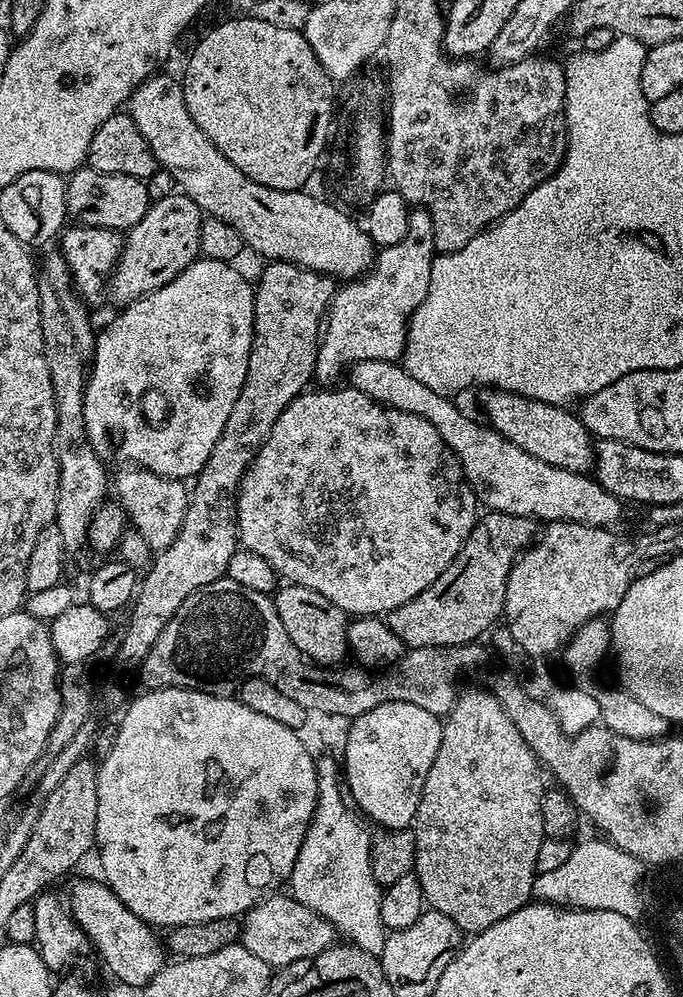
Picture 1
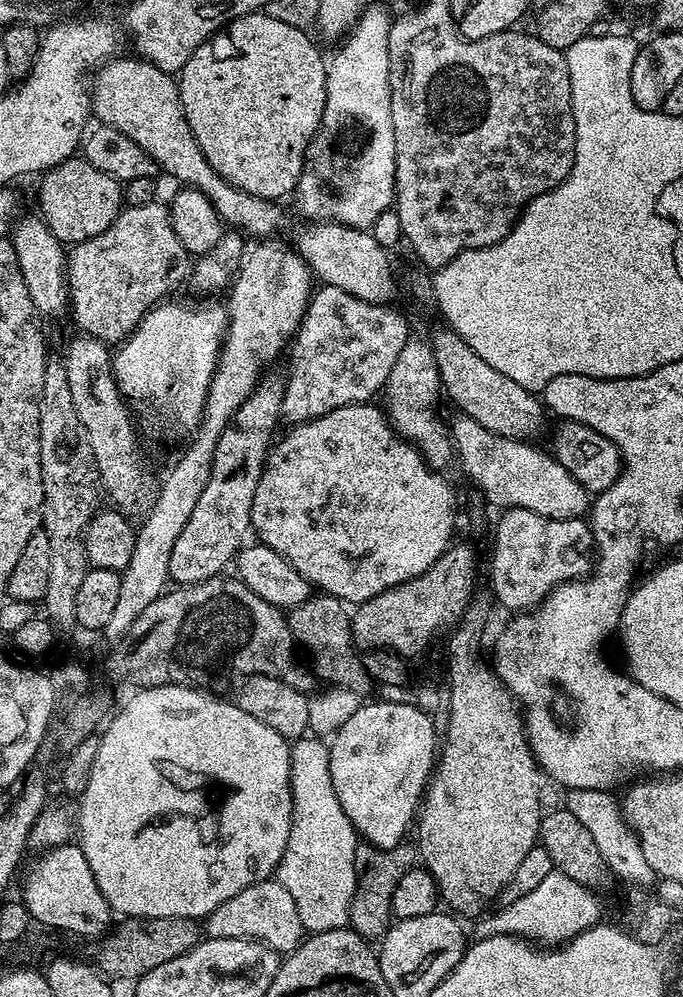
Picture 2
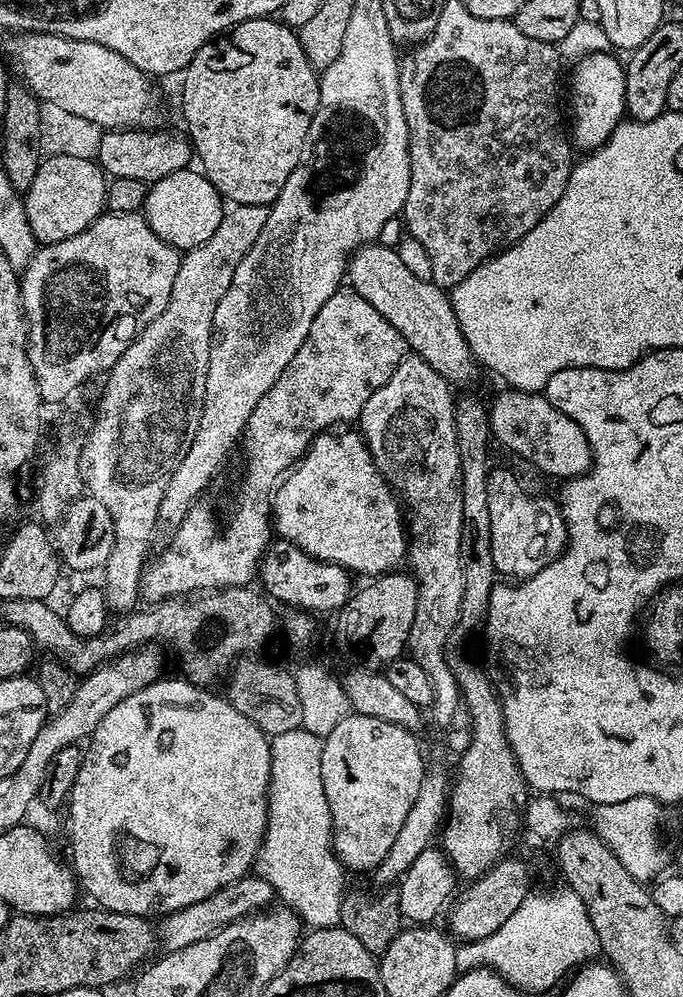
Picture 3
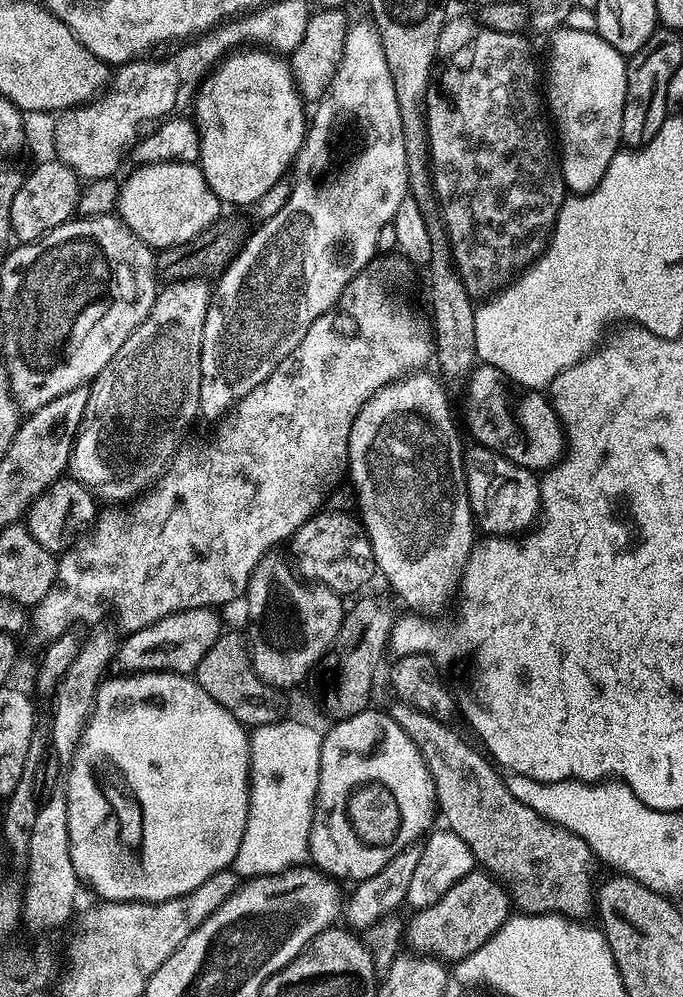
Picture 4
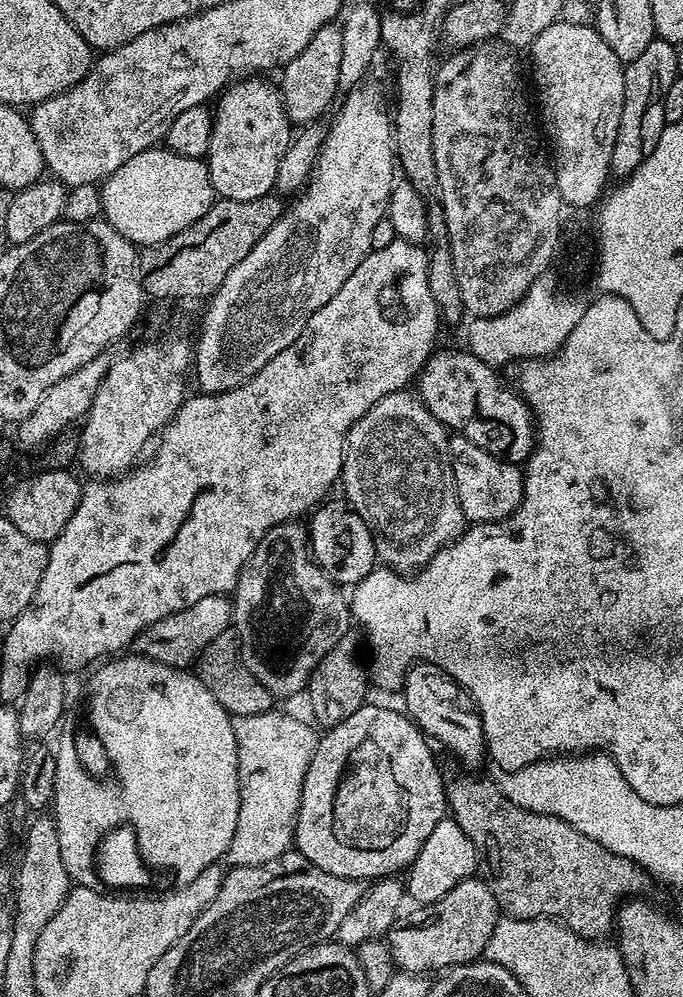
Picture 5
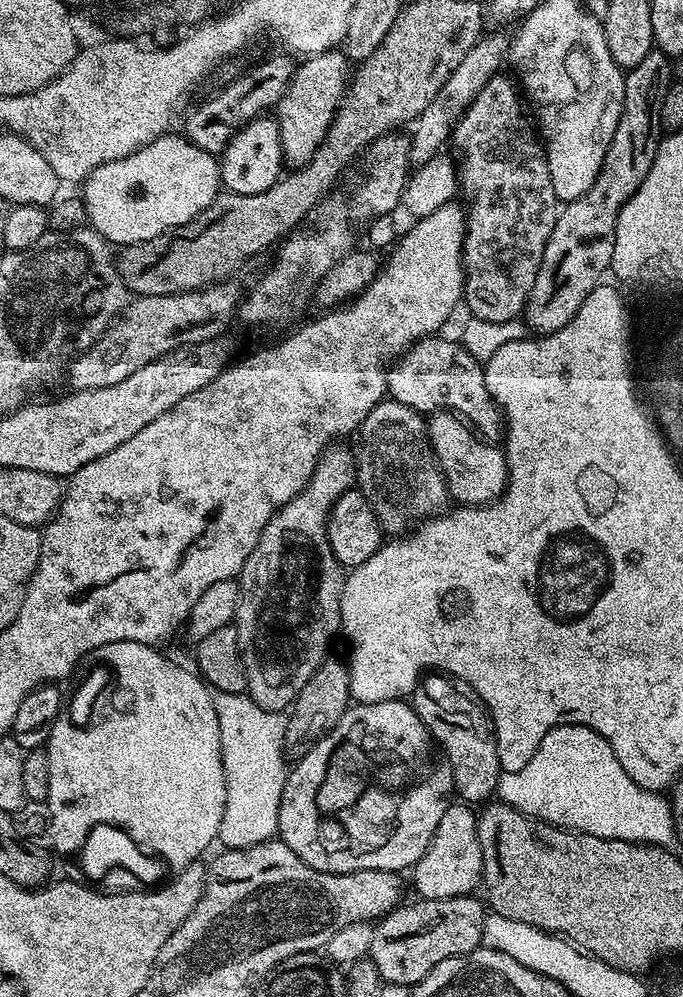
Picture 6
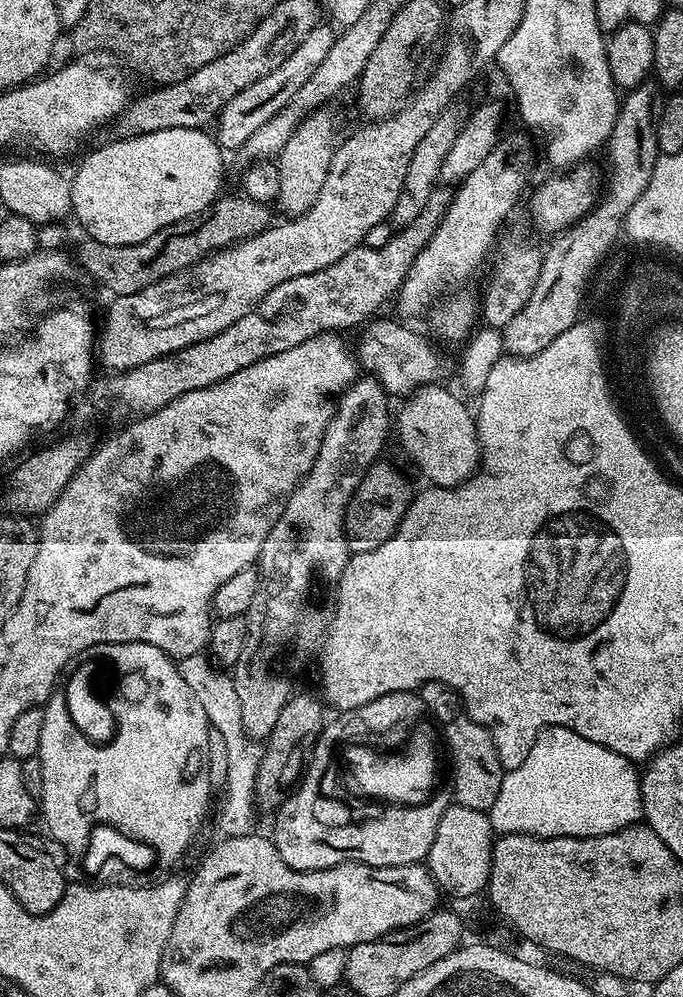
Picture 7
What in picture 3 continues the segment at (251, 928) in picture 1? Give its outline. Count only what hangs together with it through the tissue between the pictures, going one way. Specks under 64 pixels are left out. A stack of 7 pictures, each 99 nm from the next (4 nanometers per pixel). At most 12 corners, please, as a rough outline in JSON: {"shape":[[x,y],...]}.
{"shape":[[255,874],[158,924],[159,947],[182,950],[273,903]]}

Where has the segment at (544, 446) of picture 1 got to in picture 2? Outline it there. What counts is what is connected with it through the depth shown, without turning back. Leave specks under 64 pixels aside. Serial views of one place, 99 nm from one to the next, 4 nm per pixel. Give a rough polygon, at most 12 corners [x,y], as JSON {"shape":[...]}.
{"shape":[[447,326],[431,341],[443,395],[494,434],[531,441],[546,409]]}

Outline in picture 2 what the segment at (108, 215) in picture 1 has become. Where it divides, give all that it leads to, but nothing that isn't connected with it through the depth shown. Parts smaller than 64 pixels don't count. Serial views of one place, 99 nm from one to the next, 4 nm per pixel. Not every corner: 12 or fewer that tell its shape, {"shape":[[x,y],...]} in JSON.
{"shape":[[83,158],[39,177],[46,227],[71,246],[125,207],[121,181]]}

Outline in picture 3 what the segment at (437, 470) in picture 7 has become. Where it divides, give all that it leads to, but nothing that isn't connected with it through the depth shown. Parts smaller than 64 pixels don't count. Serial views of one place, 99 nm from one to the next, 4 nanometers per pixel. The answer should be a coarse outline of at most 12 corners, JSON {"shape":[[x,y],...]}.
{"shape":[[508,468],[488,474],[501,577],[528,580],[568,546],[555,499]]}

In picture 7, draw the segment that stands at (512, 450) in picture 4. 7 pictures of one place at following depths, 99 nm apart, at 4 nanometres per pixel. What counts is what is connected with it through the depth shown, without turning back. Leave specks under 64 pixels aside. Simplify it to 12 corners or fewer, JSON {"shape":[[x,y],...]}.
{"shape":[[373,319],[354,355],[392,398],[448,372],[443,354],[399,319]]}

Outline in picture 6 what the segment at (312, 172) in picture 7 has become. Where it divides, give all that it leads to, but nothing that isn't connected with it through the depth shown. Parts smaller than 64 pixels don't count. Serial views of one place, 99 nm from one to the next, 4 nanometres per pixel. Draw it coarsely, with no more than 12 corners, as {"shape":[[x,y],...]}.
{"shape":[[340,50],[295,65],[274,109],[284,164],[310,162],[350,74]]}

